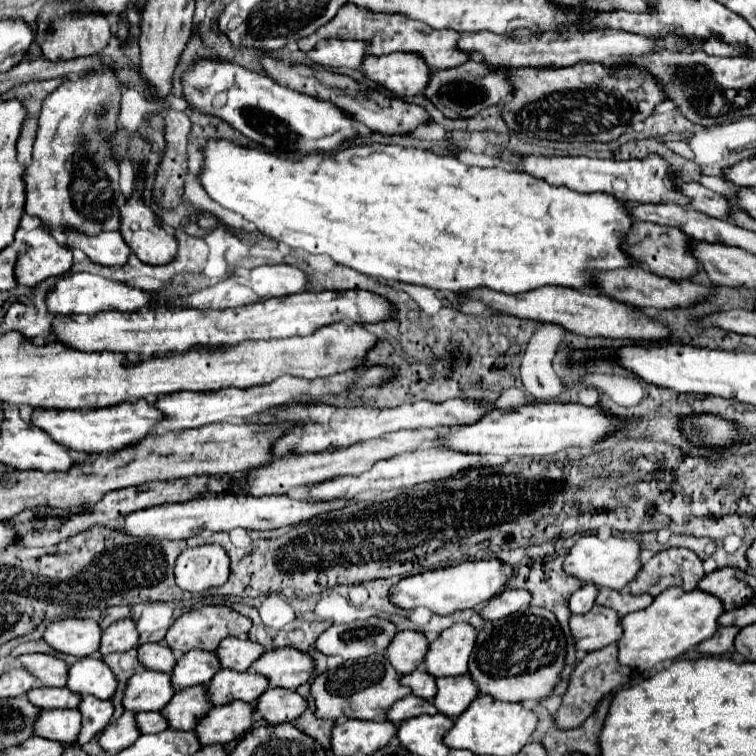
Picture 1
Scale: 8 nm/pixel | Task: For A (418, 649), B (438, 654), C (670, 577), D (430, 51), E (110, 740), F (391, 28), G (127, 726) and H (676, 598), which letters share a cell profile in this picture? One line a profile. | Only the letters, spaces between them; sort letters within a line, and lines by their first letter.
A
B
C
D F
E G
H

